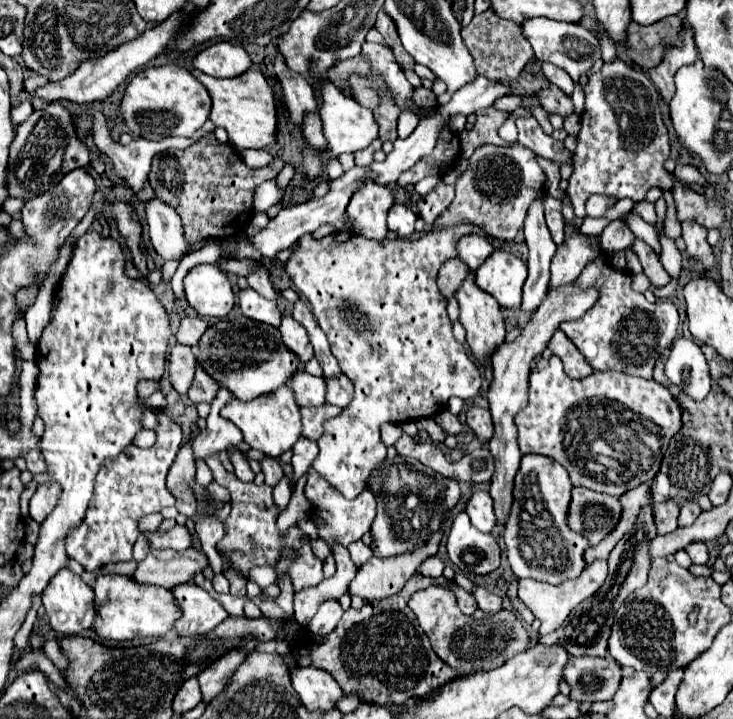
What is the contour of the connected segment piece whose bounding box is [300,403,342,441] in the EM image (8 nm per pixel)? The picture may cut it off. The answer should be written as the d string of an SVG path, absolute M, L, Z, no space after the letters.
M326 403L324 407L302 407L302 435L308 439L320 439L322 435L322 423L330 417L340 415L340 407L334 407Z

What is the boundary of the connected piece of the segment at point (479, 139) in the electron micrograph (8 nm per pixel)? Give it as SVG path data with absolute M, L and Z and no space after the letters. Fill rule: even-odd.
M492 107L478 111L476 113L476 125L472 131L464 131L460 133L460 157L468 159L468 155L472 155L472 151L480 145L492 143L496 146L507 146L507 143L498 137L498 129L500 125L510 117L510 113L506 111L496 111Z

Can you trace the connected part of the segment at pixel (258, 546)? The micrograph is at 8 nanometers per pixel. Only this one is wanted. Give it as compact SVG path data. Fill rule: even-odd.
M220 453L208 455L206 463L208 463L214 479L220 485L224 485L230 491L230 497L232 497L232 511L226 519L226 535L218 543L218 551L228 553L230 561L234 563L234 567L242 575L246 575L250 567L268 565L268 567L276 569L276 575L278 575L276 585L288 573L290 579L292 579L294 593L298 593L306 587L316 587L324 579L322 577L322 561L314 555L310 537L300 529L298 523L290 525L284 535L278 531L276 517L278 517L280 509L278 509L278 505L274 503L274 497L272 497L274 487L270 487L266 483L264 485L254 485L254 483L240 481L234 473L224 469L224 465L220 461Z

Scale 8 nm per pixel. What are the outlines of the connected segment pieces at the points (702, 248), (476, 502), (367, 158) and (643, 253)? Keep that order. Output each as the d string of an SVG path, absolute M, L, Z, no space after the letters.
M694 221L682 223L682 237L686 241L686 257L702 263L704 269L710 271L716 267L716 257L714 257L712 247L706 241L706 233L708 231Z
M474 491L472 497L468 499L466 513L468 513L472 525L474 525L478 531L490 533L492 527L496 525L494 513L492 513L492 497L490 497L488 491Z
M374 139L366 149L356 151L356 153L354 153L356 165L358 165L358 167L368 167L368 165L372 165L372 163L374 163L374 153L376 153L378 149L382 149L382 141L380 141L380 139Z
M634 239L634 243L630 245L630 249L638 255L642 267L644 267L644 273L648 275L648 279L652 281L652 285L666 285L670 281L670 275L664 271L658 255L652 251L652 247L648 247L648 243L644 243L642 239Z

